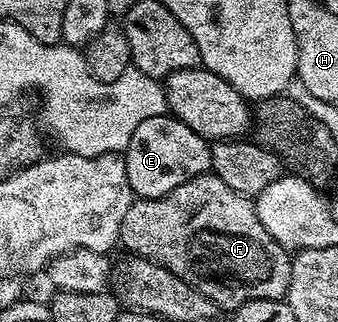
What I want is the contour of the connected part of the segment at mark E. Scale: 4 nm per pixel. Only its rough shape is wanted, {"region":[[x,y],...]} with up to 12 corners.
{"region":[[163,113],[123,154],[137,198],[165,197],[212,168],[212,145]]}

